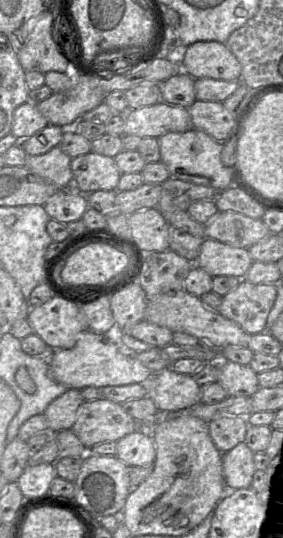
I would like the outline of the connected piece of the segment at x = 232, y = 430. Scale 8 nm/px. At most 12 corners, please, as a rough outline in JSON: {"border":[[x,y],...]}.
{"border":[[217,416],[210,437],[225,453],[244,442],[243,416]]}

